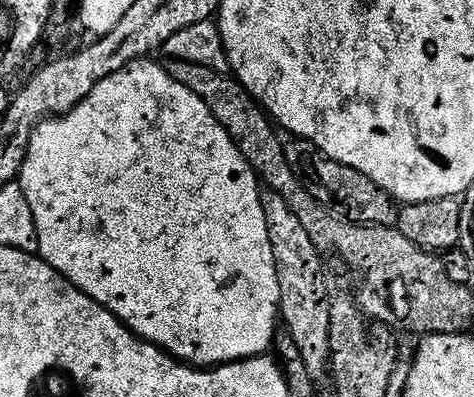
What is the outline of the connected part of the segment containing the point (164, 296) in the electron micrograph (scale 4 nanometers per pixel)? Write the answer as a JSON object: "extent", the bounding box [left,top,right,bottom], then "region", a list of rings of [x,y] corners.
{"extent":[18,59,280,367],"region":[[[144,59],[139,63],[133,63],[123,69],[119,69],[114,75],[102,79],[92,89],[90,95],[77,105],[70,113],[57,116],[55,119],[48,119],[43,122],[40,134],[33,137],[33,141],[26,149],[28,153],[28,162],[24,167],[19,168],[18,181],[24,186],[24,194],[30,199],[30,207],[34,211],[34,221],[36,223],[36,234],[40,239],[38,246],[39,256],[44,258],[46,264],[57,269],[60,274],[67,279],[74,287],[78,287],[90,299],[94,299],[99,305],[105,305],[111,313],[115,314],[120,321],[123,321],[137,337],[150,342],[152,345],[159,345],[162,349],[167,349],[177,360],[183,361],[193,367],[215,367],[217,365],[226,365],[229,361],[246,361],[249,357],[258,357],[269,352],[272,340],[276,337],[276,325],[278,327],[278,318],[280,312],[280,275],[276,269],[275,253],[272,250],[271,235],[268,229],[268,210],[266,208],[265,198],[260,198],[260,189],[262,190],[262,181],[250,162],[244,157],[239,144],[222,127],[222,123],[212,112],[204,98],[200,97],[190,87],[186,87],[178,79],[169,75],[167,68],[163,64],[155,65],[155,60]]]}

